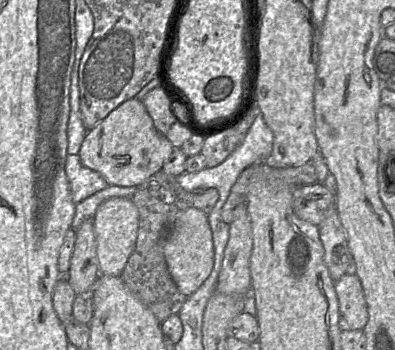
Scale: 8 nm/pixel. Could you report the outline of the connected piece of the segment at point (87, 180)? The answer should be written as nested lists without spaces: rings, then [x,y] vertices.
[[[78,154],[67,155],[65,172],[75,204],[109,186],[99,173],[81,163]]]

